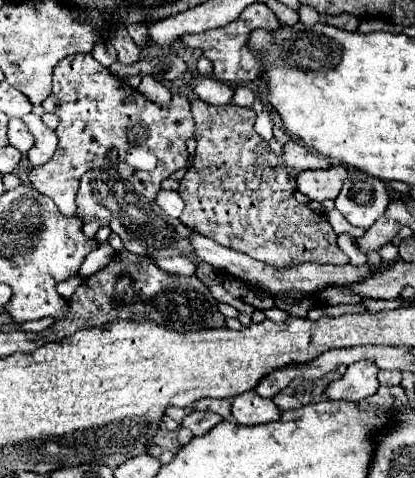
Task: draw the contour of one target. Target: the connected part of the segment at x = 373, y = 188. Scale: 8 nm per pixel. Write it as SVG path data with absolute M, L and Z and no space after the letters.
M348 168L348 178L336 198L336 208L352 226L368 230L384 216L388 204L390 198L382 180L376 180L366 172L356 172L356 168Z

